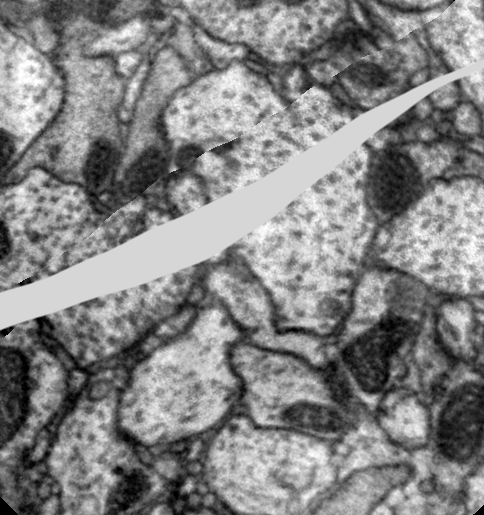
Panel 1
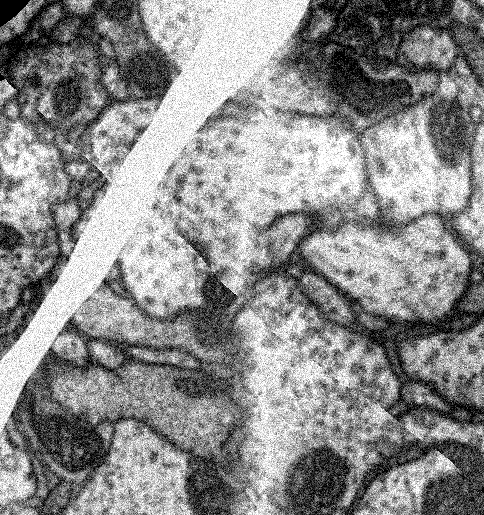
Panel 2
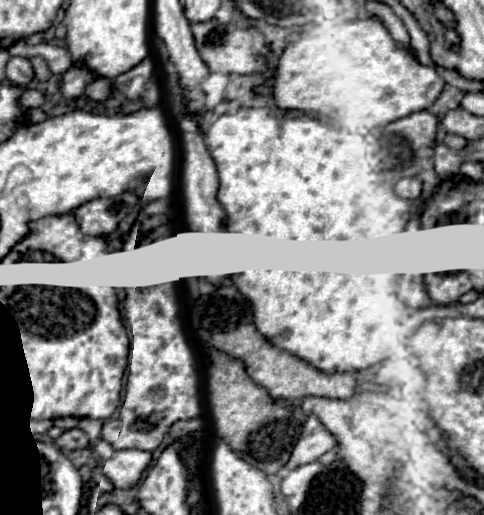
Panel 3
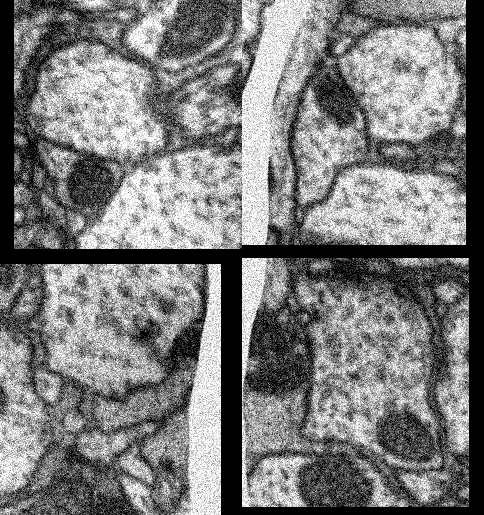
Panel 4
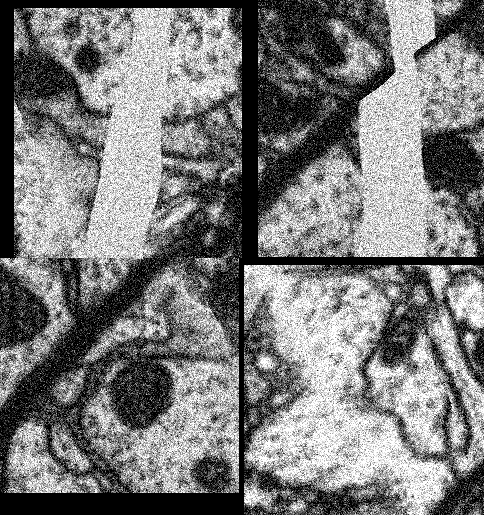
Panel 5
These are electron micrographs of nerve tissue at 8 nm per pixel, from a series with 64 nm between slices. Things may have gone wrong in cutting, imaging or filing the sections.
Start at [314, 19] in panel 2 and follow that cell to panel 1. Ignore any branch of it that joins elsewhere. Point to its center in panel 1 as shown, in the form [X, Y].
[454, 322]

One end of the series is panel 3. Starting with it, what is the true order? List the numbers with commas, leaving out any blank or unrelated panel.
3, 4, 5, 1, 2

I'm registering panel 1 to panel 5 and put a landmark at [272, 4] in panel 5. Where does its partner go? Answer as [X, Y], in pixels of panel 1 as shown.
[450, 418]

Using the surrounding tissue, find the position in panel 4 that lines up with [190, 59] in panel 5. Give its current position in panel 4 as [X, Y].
[81, 333]

